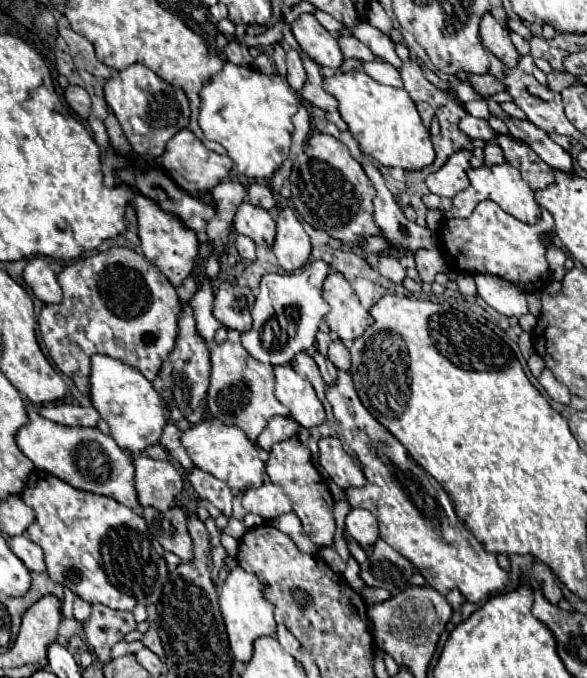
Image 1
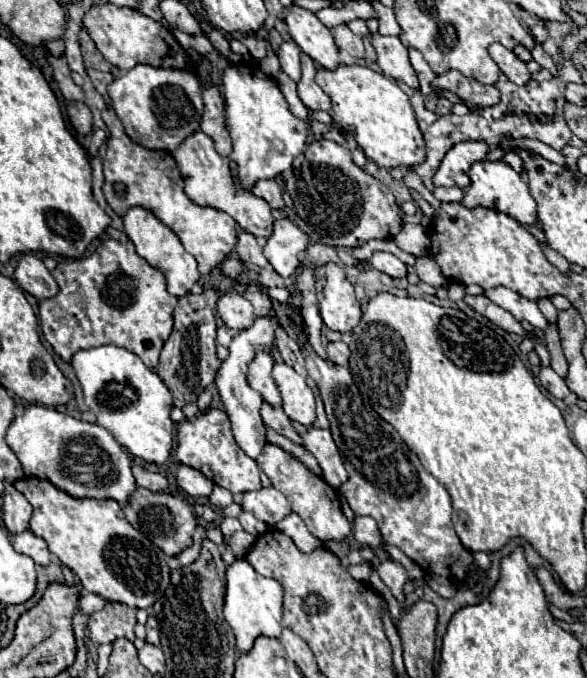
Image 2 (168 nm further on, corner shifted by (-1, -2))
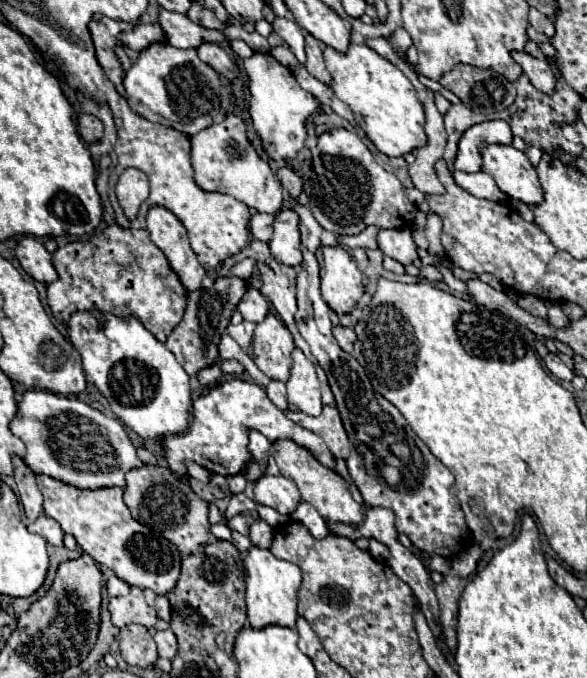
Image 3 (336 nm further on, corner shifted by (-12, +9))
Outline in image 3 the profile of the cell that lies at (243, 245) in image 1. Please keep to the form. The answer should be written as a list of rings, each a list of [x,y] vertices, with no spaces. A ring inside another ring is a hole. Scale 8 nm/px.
[[[254,212],[252,220],[250,220],[250,232],[256,240],[268,242],[272,238],[272,222],[274,222],[274,214],[262,214],[262,212]]]

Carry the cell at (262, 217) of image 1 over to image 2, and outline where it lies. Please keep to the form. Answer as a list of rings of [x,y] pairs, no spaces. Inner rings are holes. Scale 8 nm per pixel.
[[[197,131],[193,135],[189,135],[173,153],[173,159],[177,161],[177,167],[185,179],[185,193],[187,197],[203,207],[215,207],[219,211],[229,213],[243,231],[255,235],[259,241],[267,241],[273,233],[273,215],[271,215],[271,207],[265,203],[265,199],[255,197],[249,191],[241,191],[231,175],[231,167],[229,167],[229,159],[221,157],[215,149],[213,149],[213,141]]]

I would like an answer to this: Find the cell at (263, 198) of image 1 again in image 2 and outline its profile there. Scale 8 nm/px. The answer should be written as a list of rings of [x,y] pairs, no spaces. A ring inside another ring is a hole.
[[[267,179],[267,181],[257,181],[253,191],[253,195],[265,199],[273,209],[283,209],[283,197],[281,197],[281,187],[273,181],[273,179]]]

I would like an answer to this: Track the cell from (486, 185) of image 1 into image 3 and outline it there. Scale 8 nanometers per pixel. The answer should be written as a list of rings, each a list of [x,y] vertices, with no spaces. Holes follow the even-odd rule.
[[[490,144],[482,158],[482,170],[488,172],[496,180],[498,188],[510,198],[528,206],[536,206],[544,200],[544,190],[538,182],[536,170],[524,152],[514,146]]]

